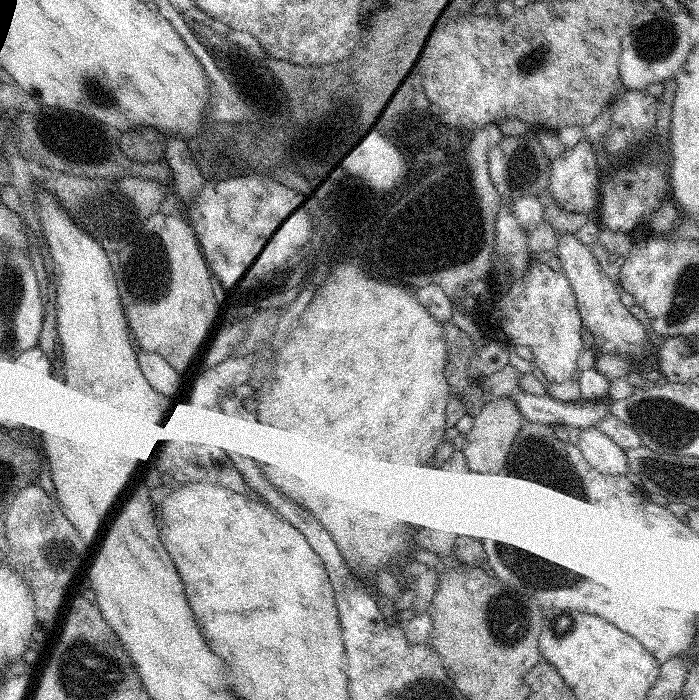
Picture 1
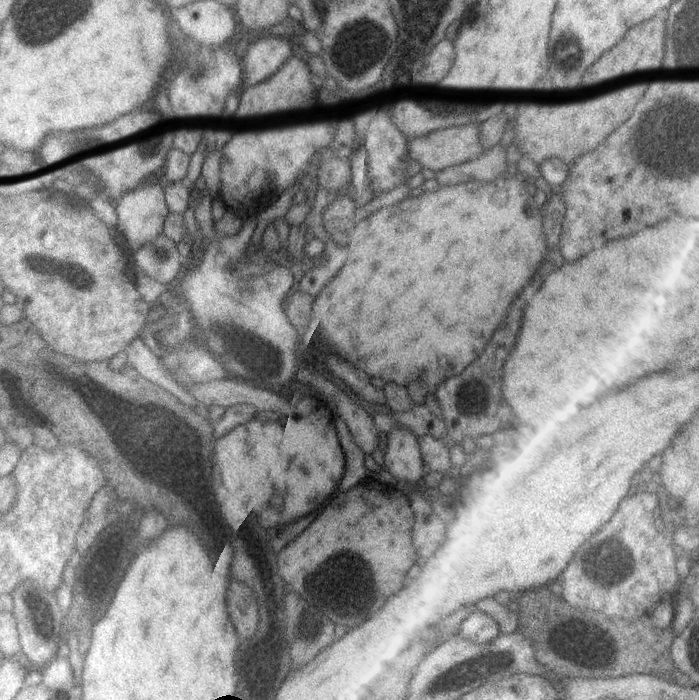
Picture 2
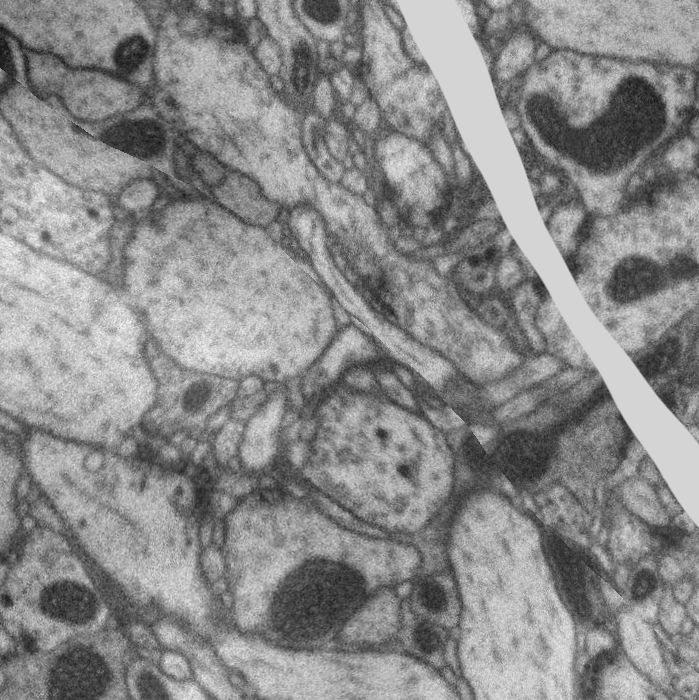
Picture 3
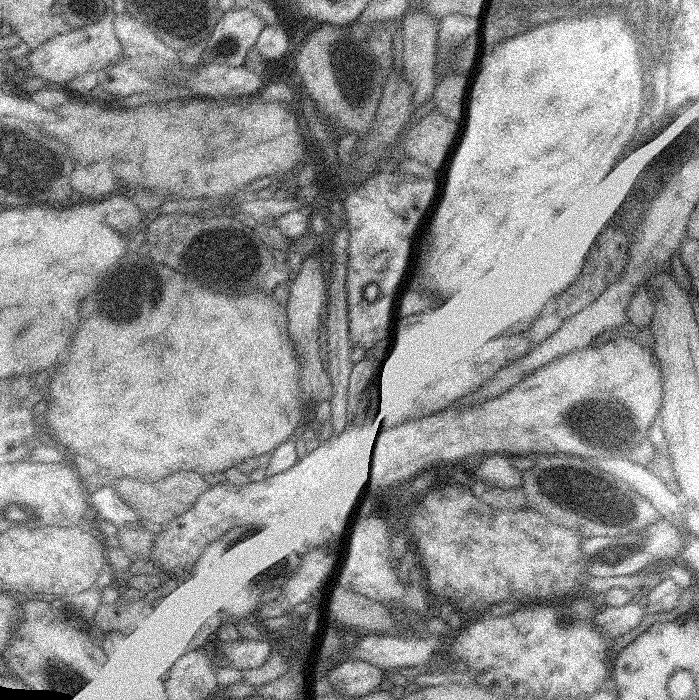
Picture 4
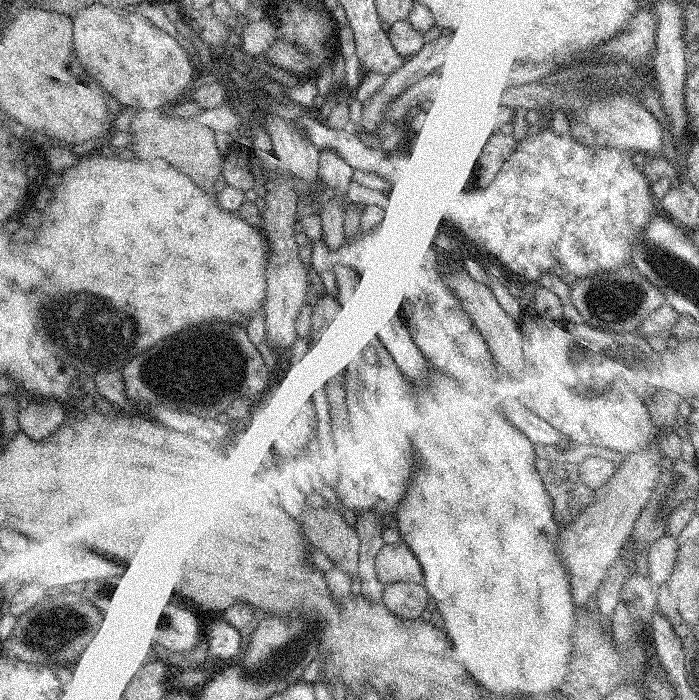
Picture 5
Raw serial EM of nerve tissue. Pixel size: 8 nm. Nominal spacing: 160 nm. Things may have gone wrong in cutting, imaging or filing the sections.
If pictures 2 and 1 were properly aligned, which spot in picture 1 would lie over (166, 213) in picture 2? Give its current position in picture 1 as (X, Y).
(549, 204)

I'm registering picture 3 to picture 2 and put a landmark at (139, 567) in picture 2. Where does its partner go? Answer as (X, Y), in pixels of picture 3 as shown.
(530, 548)

